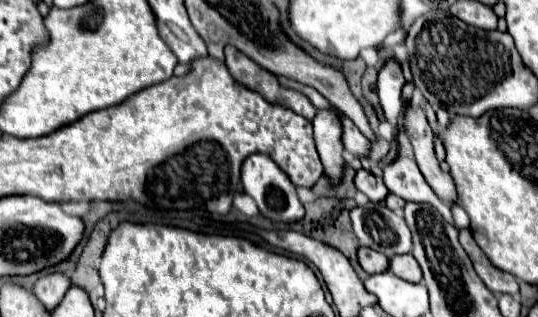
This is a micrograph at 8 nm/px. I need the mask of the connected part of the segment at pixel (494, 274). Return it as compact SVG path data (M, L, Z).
M461 228L459 230L459 240L465 248L465 252L469 254L471 262L473 262L473 268L475 272L479 274L479 278L485 282L485 286L499 294L499 292L505 292L505 294L511 294L511 296L517 296L519 294L519 284L517 284L517 278L513 274L507 274L499 268L495 268L491 264L491 260L485 256L485 252L477 246L477 242L473 240L471 236L471 230L467 228Z

